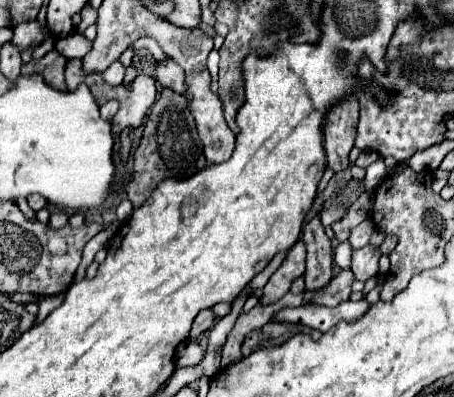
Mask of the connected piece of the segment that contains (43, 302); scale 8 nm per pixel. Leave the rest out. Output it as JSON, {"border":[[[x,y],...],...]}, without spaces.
{"border":[[[55,295],[55,297],[41,297],[39,299],[39,313],[37,313],[37,323],[43,321],[53,309],[57,309],[63,303],[63,295]]]}

